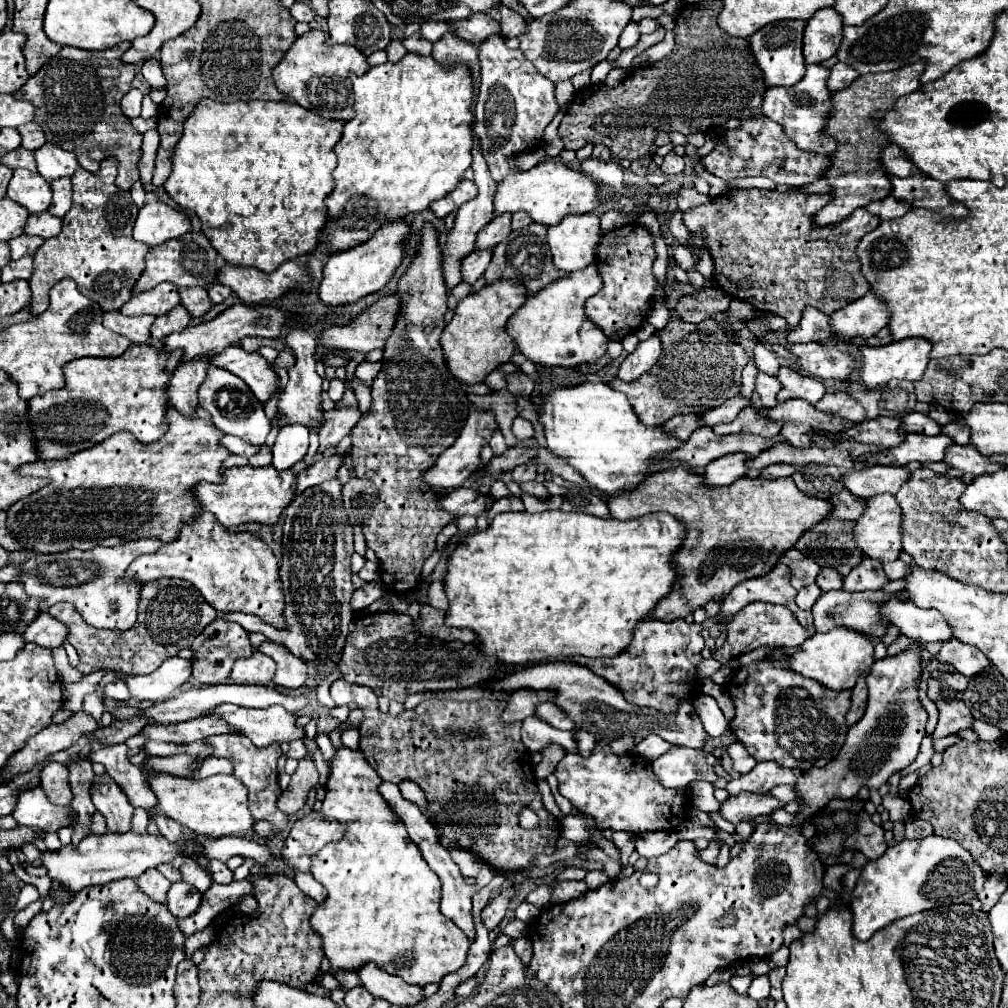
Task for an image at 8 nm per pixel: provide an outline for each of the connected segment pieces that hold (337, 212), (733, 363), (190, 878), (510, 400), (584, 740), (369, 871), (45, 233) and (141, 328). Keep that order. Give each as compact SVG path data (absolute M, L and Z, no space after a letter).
M407 54L403 60L391 64L391 62L385 62L381 66L375 66L375 68L369 68L363 76L351 76L353 80L353 94L355 94L355 104L353 104L353 110L355 110L355 118L347 120L345 122L345 130L343 130L343 136L341 140L335 144L335 154L337 154L337 168L333 172L333 180L335 180L335 188L333 192L325 198L325 206L327 206L327 222L319 234L319 248L327 248L327 254L337 254L341 250L349 250L357 244L363 244L367 242L383 224L387 222L395 222L399 218L403 218L405 214L411 214L411 212L421 212L425 210L431 202L439 200L439 198L445 198L445 194L449 194L461 180L463 180L463 172L471 166L471 146L473 146L473 140L471 140L471 112L469 112L469 104L473 100L473 80L469 76L469 70L465 66L453 66L449 70L443 70L431 56L423 58L423 56L417 56L417 54Z
M671 318L661 336L667 336L663 354L657 364L635 382L621 382L613 378L611 388L625 392L637 418L645 426L661 426L677 414L705 414L707 410L723 404L727 398L737 396L741 388L741 370L749 362L745 350L735 344L713 318L693 326L679 318Z
M185 858L183 866L179 868L181 870L181 876L185 882L189 882L191 886L195 886L199 892L205 892L209 886L211 886L211 880L209 876L205 874L205 870L191 858Z
M497 390L497 392L491 392L487 396L473 396L471 398L471 404L479 410L489 410L495 414L495 420L505 436L505 442L507 446L513 446L517 442L517 438L513 436L511 432L511 424L513 424L513 418L517 416L517 410L515 410L515 396L509 394L507 390Z
M577 730L577 732L575 732L575 738L577 738L577 742L579 742L579 754L581 754L581 756L589 756L589 754L593 752L593 744L597 744L597 740L593 738L593 734Z
M341 748L333 758L325 790L327 794L319 816L341 822L341 826L345 826L345 834L341 840L325 844L311 860L313 878L327 888L327 898L311 916L311 926L323 938L323 952L331 960L331 970L355 970L365 962L375 962L379 968L401 976L409 984L425 986L429 982L439 982L445 974L457 972L465 964L469 938L459 926L441 914L441 880L433 870L429 870L419 848L411 846L407 834L403 834L401 818L387 814L387 802L379 793L382 782L361 750Z
M49 212L31 214L29 222L25 226L25 234L29 234L29 236L41 236L41 238L57 236L57 234L61 234L61 230L63 230L61 218L49 214Z
M119 310L117 312L105 312L103 316L103 326L129 338L133 344L145 344L149 342L149 328L153 324L153 316L137 316L137 318L129 318L123 316Z

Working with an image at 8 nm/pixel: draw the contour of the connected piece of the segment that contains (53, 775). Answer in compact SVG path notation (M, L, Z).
M49 762L41 770L41 790L55 806L67 806L71 802L71 788L67 782L67 768L57 762Z

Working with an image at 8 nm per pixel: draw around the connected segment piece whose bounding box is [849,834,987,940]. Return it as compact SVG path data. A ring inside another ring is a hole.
M927 836L921 840L903 838L895 846L889 846L885 854L871 860L859 876L859 882L851 894L849 906L853 910L853 934L859 940L869 940L871 934L883 926L939 906L969 904L983 890L987 874L973 862L973 856L953 838Z

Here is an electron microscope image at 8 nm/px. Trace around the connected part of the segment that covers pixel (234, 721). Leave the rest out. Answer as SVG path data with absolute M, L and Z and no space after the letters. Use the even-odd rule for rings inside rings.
M221 704L209 714L221 716L237 734L247 736L255 746L263 748L271 742L291 742L303 738L305 730L295 724L297 714L287 712L283 706L269 706L263 710Z

